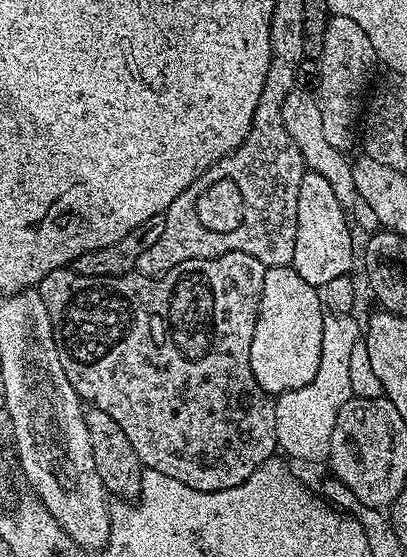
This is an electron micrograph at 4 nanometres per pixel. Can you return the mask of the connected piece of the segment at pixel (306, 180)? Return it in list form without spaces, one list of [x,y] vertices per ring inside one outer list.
[[[306,171],[299,186],[299,206],[297,207],[297,229],[295,230],[295,254],[292,268],[308,284],[324,286],[333,278],[348,273],[353,264],[353,236],[345,221],[346,209],[341,207],[331,182],[323,174]]]

